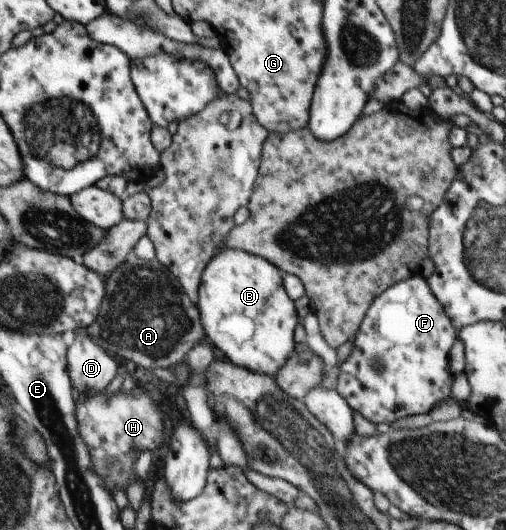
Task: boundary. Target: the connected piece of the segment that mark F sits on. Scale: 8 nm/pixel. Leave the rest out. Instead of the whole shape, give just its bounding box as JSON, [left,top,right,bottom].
[336,275,458,425]

